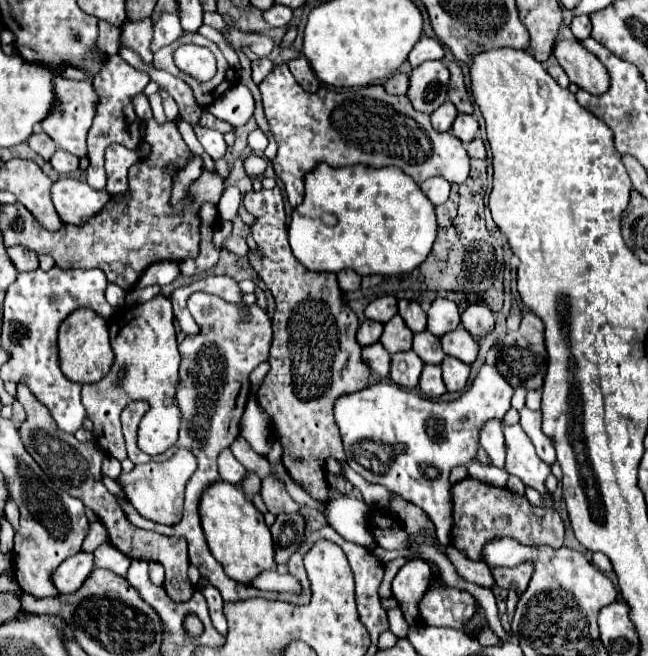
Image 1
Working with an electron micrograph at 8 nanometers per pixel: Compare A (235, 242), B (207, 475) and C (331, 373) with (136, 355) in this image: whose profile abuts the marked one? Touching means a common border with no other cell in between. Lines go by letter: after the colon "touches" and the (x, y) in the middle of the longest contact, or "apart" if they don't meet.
A: apart
B: touches (176, 402)
C: apart

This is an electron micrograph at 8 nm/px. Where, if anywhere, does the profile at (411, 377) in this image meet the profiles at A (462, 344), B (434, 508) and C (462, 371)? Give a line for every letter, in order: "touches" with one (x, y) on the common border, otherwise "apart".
A: apart
B: touches (403, 387)
C: apart

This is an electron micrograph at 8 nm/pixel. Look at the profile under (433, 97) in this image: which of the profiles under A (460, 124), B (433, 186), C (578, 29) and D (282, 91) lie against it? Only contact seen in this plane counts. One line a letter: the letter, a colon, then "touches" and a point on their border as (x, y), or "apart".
A: apart
B: apart
C: apart
D: touches (414, 107)

